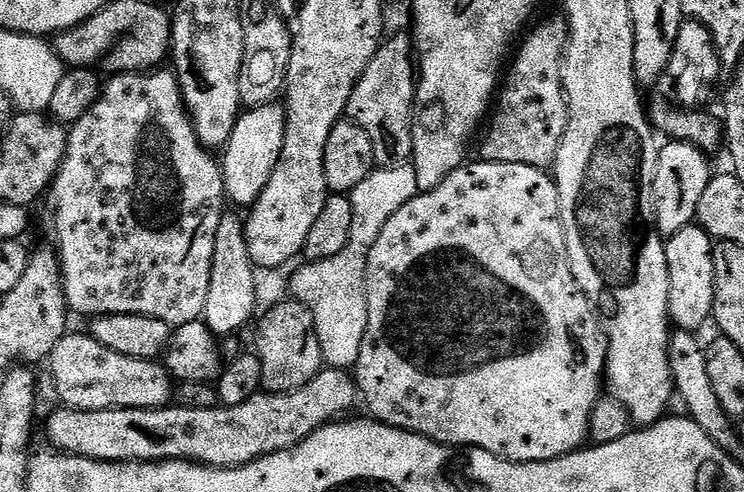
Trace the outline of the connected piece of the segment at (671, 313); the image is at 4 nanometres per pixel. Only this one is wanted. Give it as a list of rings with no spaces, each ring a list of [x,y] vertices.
[[[699,226],[683,228],[664,240],[666,270],[668,271],[668,319],[679,331],[696,334],[699,333],[698,330],[704,323],[709,323],[714,296],[713,247],[714,241],[712,237]]]

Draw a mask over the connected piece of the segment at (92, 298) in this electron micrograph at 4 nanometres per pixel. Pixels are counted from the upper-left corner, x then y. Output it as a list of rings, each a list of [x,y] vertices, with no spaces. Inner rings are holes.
[[[149,70],[147,72],[123,72],[120,75],[113,75],[108,80],[109,84],[99,89],[98,95],[93,99],[92,105],[85,110],[75,124],[67,129],[68,145],[64,150],[64,157],[60,162],[60,169],[56,171],[50,187],[46,192],[46,200],[48,198],[48,228],[52,231],[52,236],[56,239],[54,243],[54,251],[58,257],[60,265],[60,286],[64,291],[64,302],[68,305],[73,313],[76,312],[80,316],[88,316],[87,318],[95,318],[97,316],[113,316],[114,314],[138,314],[146,318],[158,318],[162,322],[179,326],[186,322],[194,322],[201,319],[204,315],[204,306],[206,302],[206,290],[210,288],[210,270],[212,269],[212,259],[214,258],[214,238],[216,237],[216,222],[218,219],[218,211],[216,207],[220,204],[220,199],[225,199],[224,177],[222,168],[219,163],[212,161],[213,153],[209,149],[204,148],[200,144],[200,139],[194,134],[192,129],[192,121],[188,119],[188,113],[180,98],[180,89],[176,85],[175,75],[171,71],[158,72],[162,70]]]

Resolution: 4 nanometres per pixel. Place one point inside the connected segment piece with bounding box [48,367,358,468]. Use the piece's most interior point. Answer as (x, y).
(269, 422)

